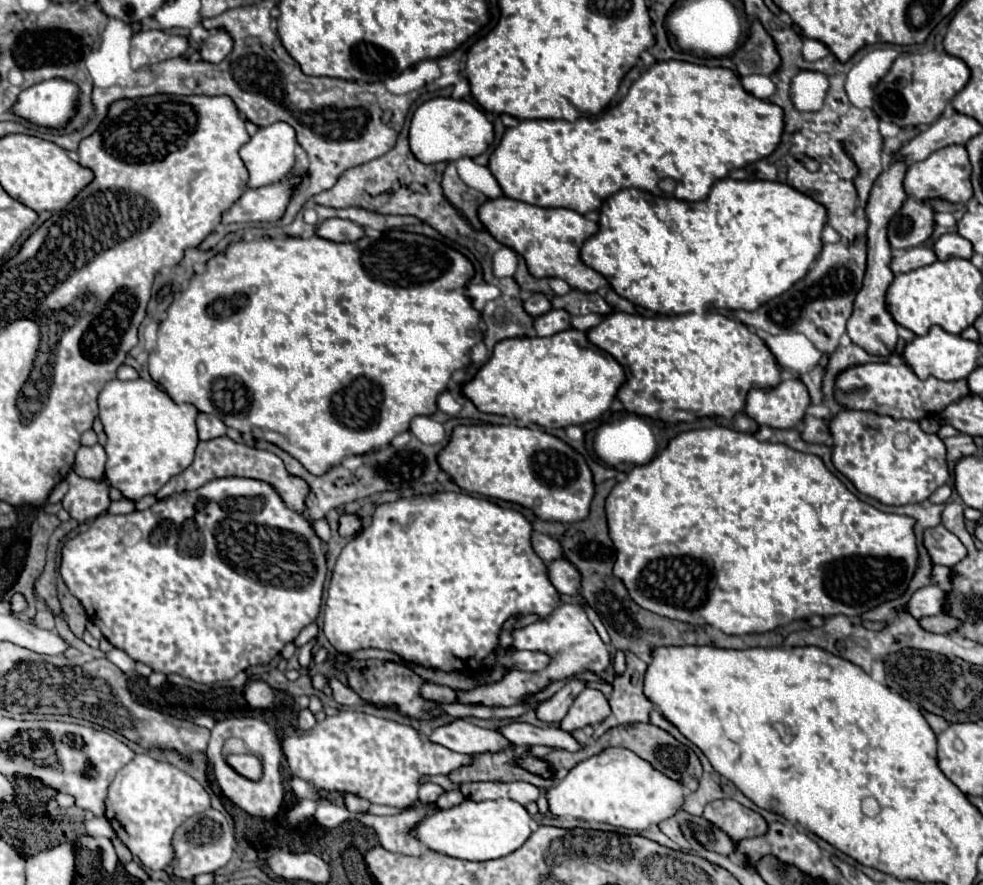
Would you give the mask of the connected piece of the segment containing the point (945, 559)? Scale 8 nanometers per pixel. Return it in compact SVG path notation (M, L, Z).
M935 526L925 530L925 548L929 550L933 564L943 564L943 566L955 566L967 556L967 548L945 526Z

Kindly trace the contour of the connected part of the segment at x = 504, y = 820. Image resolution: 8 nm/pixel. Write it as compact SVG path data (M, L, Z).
M465 800L459 806L453 806L449 810L437 810L437 814L425 818L417 826L415 834L423 842L423 846L453 858L495 860L515 852L525 844L525 840L531 836L531 816L525 806L513 800Z

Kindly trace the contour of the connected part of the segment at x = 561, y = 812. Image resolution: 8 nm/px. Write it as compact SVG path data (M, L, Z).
M607 748L577 764L567 778L547 790L547 800L553 816L573 816L641 832L677 814L685 802L685 788L681 782L673 782L659 770L653 770L649 762L631 750Z

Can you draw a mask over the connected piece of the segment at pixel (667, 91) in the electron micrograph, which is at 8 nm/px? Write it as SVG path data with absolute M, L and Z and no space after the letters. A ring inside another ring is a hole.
M667 60L655 62L647 70L635 68L623 84L629 84L623 100L607 110L603 118L579 118L577 122L523 120L519 126L507 128L501 144L489 156L489 170L501 184L503 194L533 206L571 208L579 214L587 214L597 212L611 194L625 188L639 188L661 196L659 182L673 178L673 196L697 202L705 200L711 186L727 178L731 170L767 158L781 142L783 110L777 104L745 92L741 78L733 74L733 70Z

